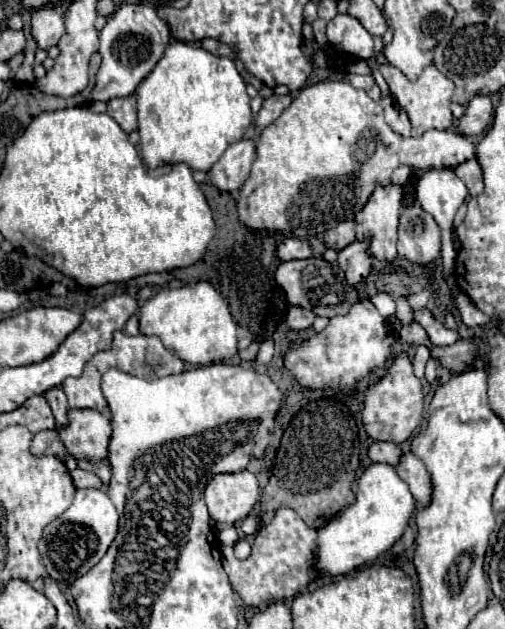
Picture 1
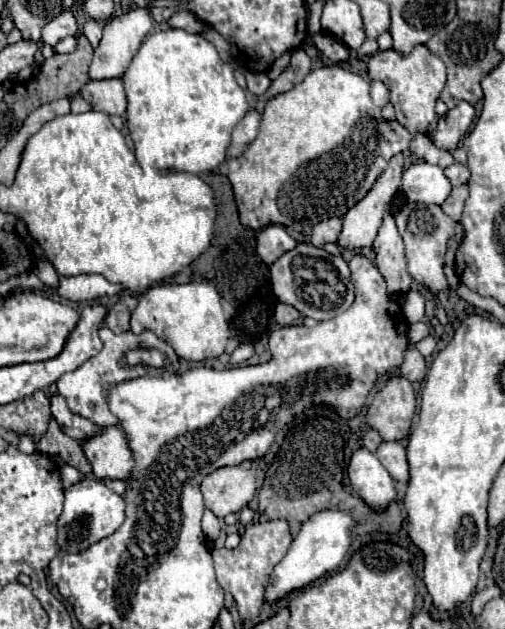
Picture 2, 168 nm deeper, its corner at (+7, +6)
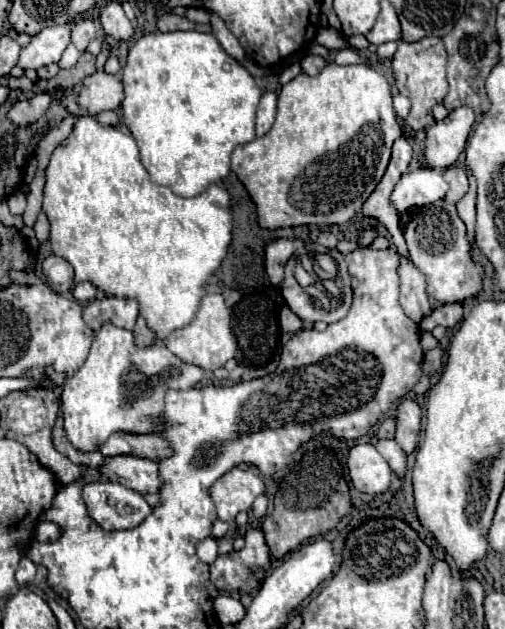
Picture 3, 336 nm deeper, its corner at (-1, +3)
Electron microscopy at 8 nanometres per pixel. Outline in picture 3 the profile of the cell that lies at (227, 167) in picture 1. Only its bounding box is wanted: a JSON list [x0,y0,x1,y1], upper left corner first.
[257,92,277,136]

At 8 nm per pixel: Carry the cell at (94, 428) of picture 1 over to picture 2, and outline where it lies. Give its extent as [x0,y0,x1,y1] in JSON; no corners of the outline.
[81,425,133,479]

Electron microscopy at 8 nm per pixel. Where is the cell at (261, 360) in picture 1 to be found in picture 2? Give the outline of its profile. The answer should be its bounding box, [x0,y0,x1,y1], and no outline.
[231,343,255,365]

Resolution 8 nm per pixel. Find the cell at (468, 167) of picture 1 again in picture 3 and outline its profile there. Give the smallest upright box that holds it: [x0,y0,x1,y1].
[443,166,469,202]

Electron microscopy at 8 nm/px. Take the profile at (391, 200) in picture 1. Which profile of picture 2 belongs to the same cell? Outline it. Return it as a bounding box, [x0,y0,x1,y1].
[373,213,413,295]

